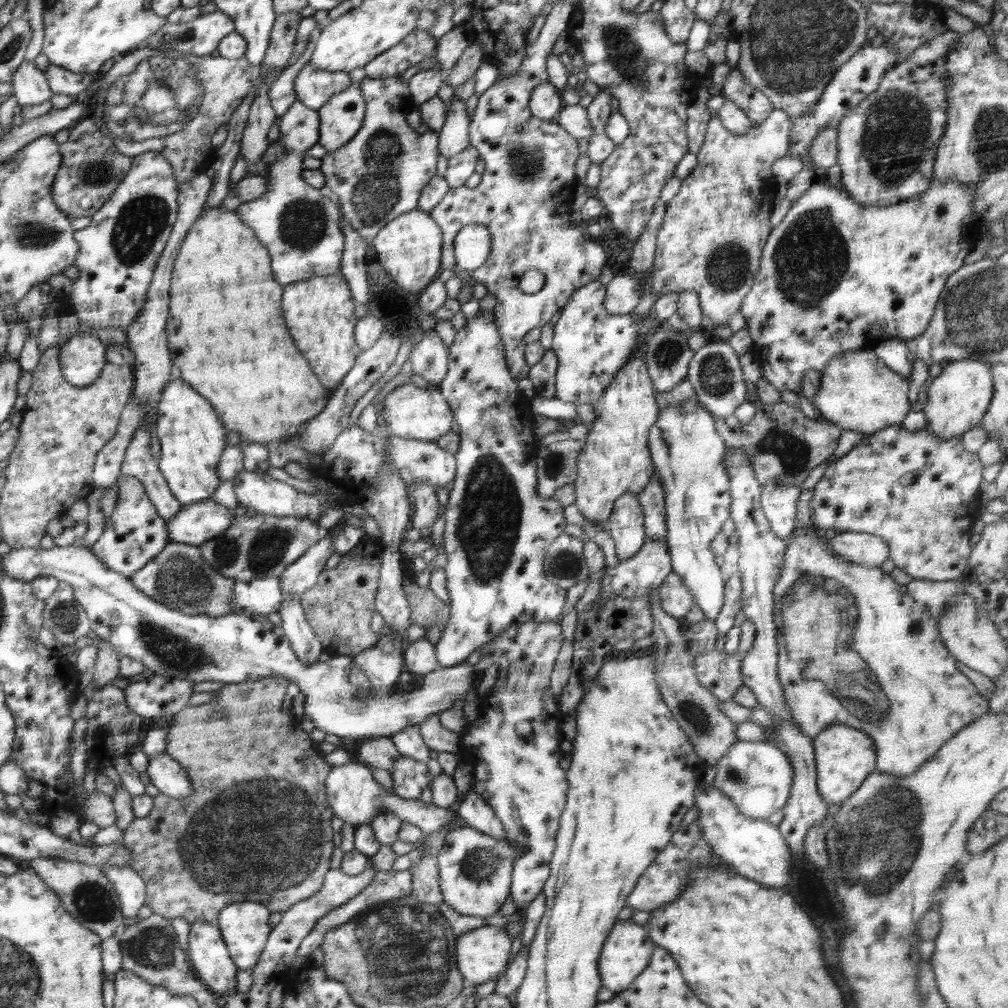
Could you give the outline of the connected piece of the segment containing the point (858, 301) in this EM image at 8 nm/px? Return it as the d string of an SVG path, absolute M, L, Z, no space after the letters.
M819 178L818 181L814 181L810 188L804 191L804 195L793 202L784 220L776 228L771 229L766 244L762 248L760 268L754 277L754 283L740 305L739 313L746 320L746 329L750 332L753 344L762 350L761 376L764 376L781 394L799 393L800 382L806 370L822 373L826 364L840 354L854 352L854 350L873 350L880 343L890 339L907 341L912 337L920 336L928 328L948 277L964 264L965 255L973 248L975 241L980 239L980 229L975 225L976 221L973 218L976 215L971 213L972 199L974 199L974 188L968 188L954 180L952 182L933 180L930 188L918 198L908 198L896 205L862 206L858 205L854 198L850 198L848 192L840 186L830 186L823 178L820 178L820 182Z

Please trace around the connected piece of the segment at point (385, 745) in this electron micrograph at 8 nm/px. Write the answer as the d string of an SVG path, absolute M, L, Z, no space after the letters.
M390 736L364 738L358 748L358 758L372 768L382 768L392 772L394 759L398 757L394 741Z

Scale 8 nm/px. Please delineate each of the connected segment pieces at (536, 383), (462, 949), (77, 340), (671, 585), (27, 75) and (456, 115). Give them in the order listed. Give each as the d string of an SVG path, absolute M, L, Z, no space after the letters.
M550 348L542 355L542 358L529 368L528 378L536 395L541 398L555 397L555 376L558 368L556 353Z
M485 925L477 930L466 932L455 941L457 942L454 952L457 957L457 967L468 984L484 984L488 980L500 978L505 973L512 950L513 937L502 927Z
M76 336L60 348L59 362L72 386L86 386L95 382L107 366L107 347L97 336Z
M674 571L668 574L657 590L662 610L674 618L685 617L695 604L691 590Z
M24 60L11 82L13 95L18 100L19 106L38 106L53 96L46 76L34 62L28 63Z
M453 96L446 122L438 131L438 150L440 155L449 159L455 154L462 153L469 146L470 122L471 117L466 109L465 101Z

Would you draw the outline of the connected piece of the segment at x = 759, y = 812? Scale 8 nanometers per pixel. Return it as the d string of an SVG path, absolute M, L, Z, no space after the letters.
M736 740L728 751L715 764L718 769L713 781L714 788L728 796L736 808L753 819L768 819L769 816L782 809L790 796L794 767L788 755L767 741Z

